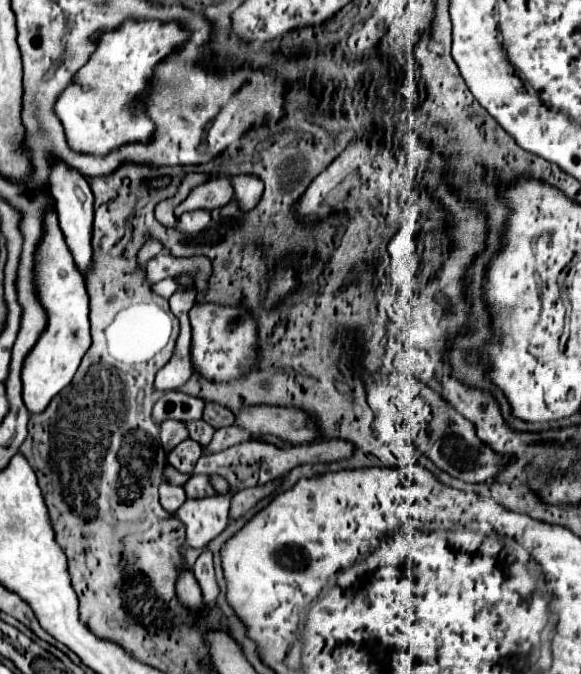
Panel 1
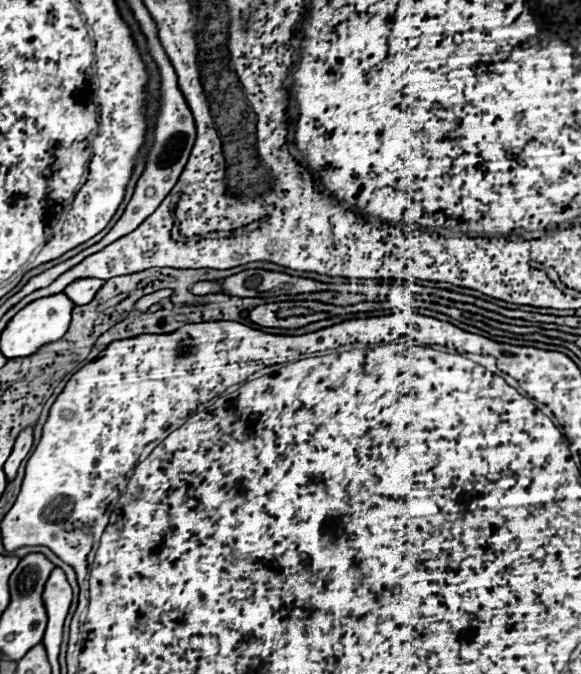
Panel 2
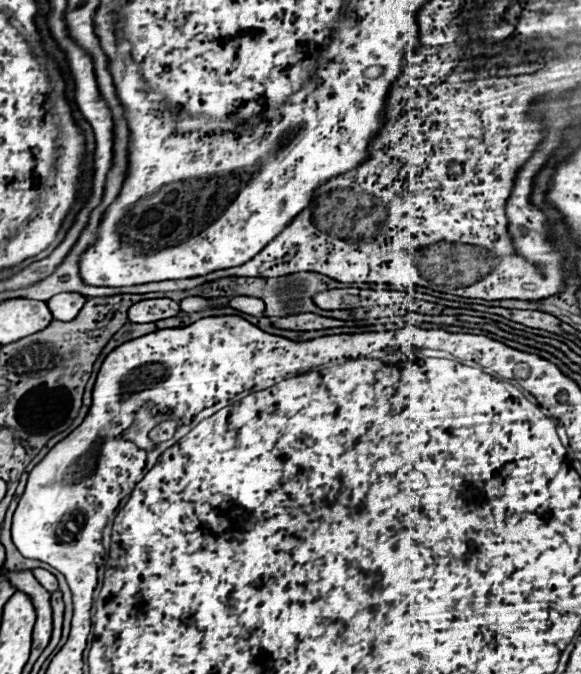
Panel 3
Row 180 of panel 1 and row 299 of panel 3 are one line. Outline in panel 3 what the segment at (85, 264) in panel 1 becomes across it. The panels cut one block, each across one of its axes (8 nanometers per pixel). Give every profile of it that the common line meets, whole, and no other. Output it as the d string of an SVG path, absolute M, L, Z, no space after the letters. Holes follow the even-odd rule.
M56 294L48 300L48 308L50 308L54 320L70 322L72 318L78 316L78 312L82 310L86 300L88 298L84 298L82 294Z

